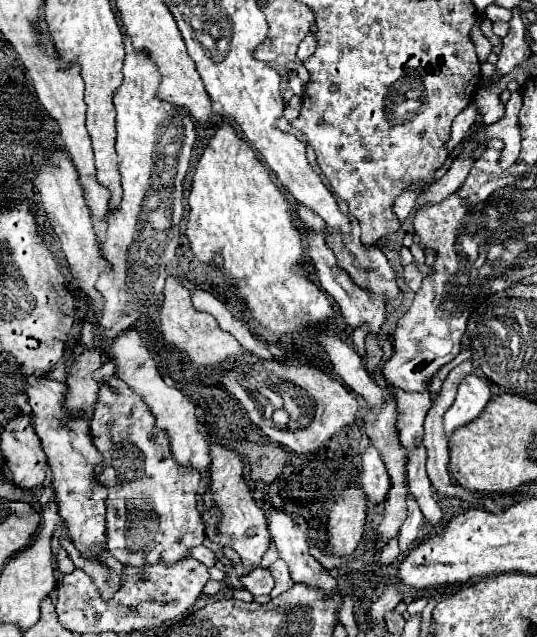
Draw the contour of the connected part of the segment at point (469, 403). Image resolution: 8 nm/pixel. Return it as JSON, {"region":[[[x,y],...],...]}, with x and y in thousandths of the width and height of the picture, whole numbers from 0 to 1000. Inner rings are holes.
{"region":[[[875,587],[868,590],[857,606],[853,606],[853,619],[845,634],[834,641],[831,653],[827,653],[827,669],[831,669],[831,681],[838,684],[849,672],[879,662],[909,634],[909,628],[916,625],[909,597]]]}

